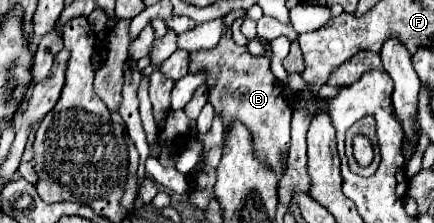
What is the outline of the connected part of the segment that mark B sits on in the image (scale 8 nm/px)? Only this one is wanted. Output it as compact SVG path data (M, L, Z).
M221 36L215 48L189 52L189 74L195 74L199 70L207 74L209 104L221 112L225 126L231 124L231 118L241 120L253 134L255 154L261 160L269 162L273 172L279 174L279 160L289 148L293 110L283 98L283 88L279 80L269 70L269 58L255 58L247 52L247 48L235 44L233 38Z

